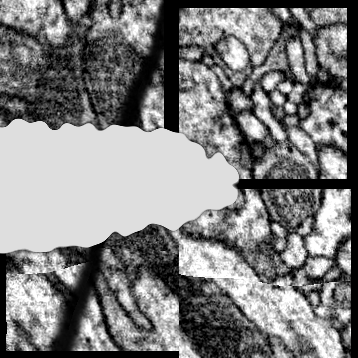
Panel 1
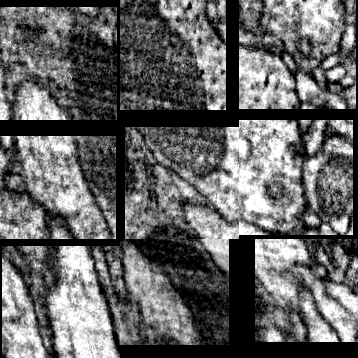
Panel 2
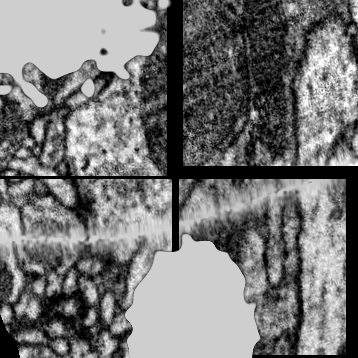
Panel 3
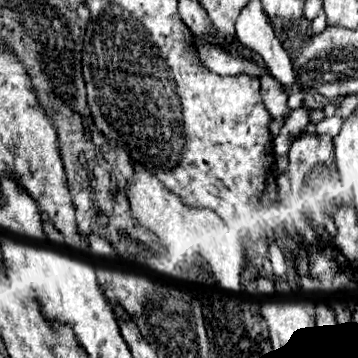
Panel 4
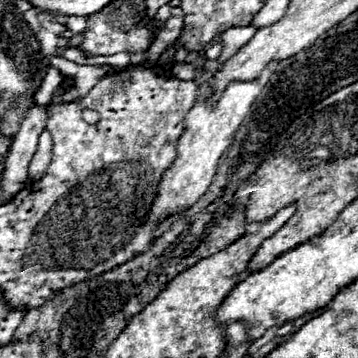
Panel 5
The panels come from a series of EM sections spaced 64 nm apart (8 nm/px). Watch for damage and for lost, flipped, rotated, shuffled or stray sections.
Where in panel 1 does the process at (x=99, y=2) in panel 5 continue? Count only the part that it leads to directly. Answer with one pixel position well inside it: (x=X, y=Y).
(x=346, y=203)

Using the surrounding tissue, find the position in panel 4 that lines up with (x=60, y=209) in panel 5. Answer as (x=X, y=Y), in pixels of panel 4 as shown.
(x=156, y=62)

